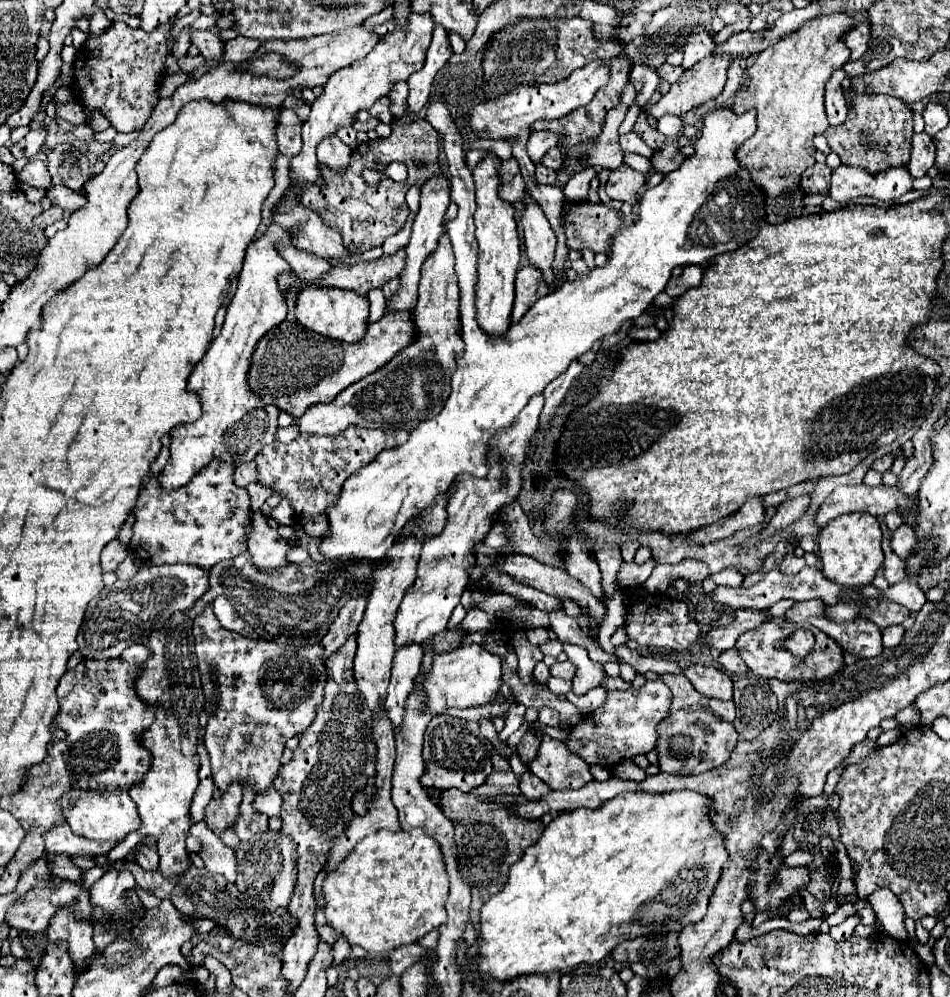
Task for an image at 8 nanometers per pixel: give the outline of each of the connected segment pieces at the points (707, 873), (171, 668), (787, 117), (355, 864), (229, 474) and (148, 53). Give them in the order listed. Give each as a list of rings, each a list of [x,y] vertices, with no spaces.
[[[675,791],[675,793],[663,793],[663,795],[653,795],[653,793],[619,793],[613,801],[607,801],[599,809],[575,809],[573,813],[561,813],[557,815],[549,827],[541,833],[539,841],[533,843],[529,849],[525,849],[521,861],[513,865],[509,871],[509,879],[501,893],[495,893],[483,907],[481,907],[481,917],[479,917],[479,949],[475,957],[477,973],[483,979],[497,979],[497,981],[513,981],[515,977],[521,975],[531,975],[531,973],[549,973],[549,971],[569,971],[581,963],[599,963],[605,955],[617,947],[617,943],[625,939],[635,939],[641,935],[651,935],[651,933],[669,933],[683,929],[691,923],[701,921],[701,917],[707,911],[709,897],[713,895],[713,889],[719,881],[721,875],[721,865],[727,861],[727,849],[723,847],[723,835],[713,827],[713,823],[707,819],[707,809],[709,809],[709,799],[693,793],[693,791]]]
[[[173,613],[169,621],[157,633],[149,635],[147,647],[151,651],[149,659],[141,663],[141,673],[135,681],[135,693],[149,705],[155,707],[155,721],[143,729],[139,741],[151,751],[149,773],[141,783],[129,789],[129,797],[135,801],[141,817],[141,827],[131,832],[125,841],[108,853],[108,862],[124,858],[144,836],[157,837],[159,847],[159,871],[165,877],[175,877],[191,867],[185,851],[185,839],[189,827],[193,825],[189,807],[199,785],[199,757],[197,757],[197,733],[199,733],[199,713],[205,703],[201,673],[197,669],[195,643],[193,643],[193,621],[187,613]]]
[[[831,13],[831,15],[811,19],[799,31],[779,39],[779,43],[775,43],[759,53],[755,63],[747,69],[745,89],[739,89],[733,99],[731,109],[735,113],[745,113],[749,109],[757,111],[757,131],[753,137],[749,137],[737,149],[735,157],[749,171],[749,175],[753,177],[753,183],[761,185],[761,191],[765,193],[767,223],[783,223],[783,221],[801,217],[801,213],[803,213],[805,193],[801,193],[801,187],[797,185],[797,181],[801,179],[801,173],[807,167],[813,167],[813,163],[815,163],[813,137],[823,133],[829,127],[827,115],[825,115],[825,105],[823,105],[825,83],[835,69],[843,67],[849,61],[849,49],[841,41],[841,35],[849,31],[851,23],[853,23],[853,19],[847,13]]]
[[[421,829],[407,831],[381,831],[361,839],[355,849],[341,861],[341,865],[331,871],[323,881],[325,895],[325,917],[327,925],[347,939],[349,945],[359,945],[369,953],[387,955],[389,951],[415,943],[419,937],[437,929],[445,923],[445,901],[449,893],[449,881],[445,873],[445,863],[437,841],[425,835]]]
[[[211,461],[189,485],[175,491],[161,489],[157,475],[153,475],[137,501],[131,551],[149,565],[189,563],[203,569],[243,553],[247,549],[245,533],[251,505],[247,491],[233,483],[233,469],[235,465]]]
[[[175,21],[161,23],[153,33],[147,33],[143,29],[135,31],[125,23],[111,23],[101,35],[89,37],[83,43],[73,63],[73,93],[87,121],[91,119],[91,111],[97,109],[119,133],[129,133],[145,125],[151,109],[159,101],[159,85],[165,75],[167,43],[173,25]]]

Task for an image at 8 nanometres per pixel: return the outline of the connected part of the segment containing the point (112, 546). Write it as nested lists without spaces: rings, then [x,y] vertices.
[[[113,539],[101,551],[101,567],[103,567],[103,571],[115,571],[117,565],[125,559],[127,553],[129,553],[129,549],[125,545],[121,545],[119,539]]]

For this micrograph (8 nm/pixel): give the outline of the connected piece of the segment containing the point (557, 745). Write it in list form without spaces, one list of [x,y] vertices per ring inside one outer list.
[[[547,735],[539,737],[541,747],[537,761],[529,763],[529,771],[533,775],[537,775],[551,789],[581,789],[593,781],[589,765],[575,753],[567,751],[559,739],[551,739]]]

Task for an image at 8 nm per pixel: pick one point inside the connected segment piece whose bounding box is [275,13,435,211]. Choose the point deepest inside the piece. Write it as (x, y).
(399, 53)

